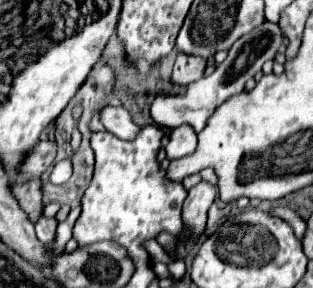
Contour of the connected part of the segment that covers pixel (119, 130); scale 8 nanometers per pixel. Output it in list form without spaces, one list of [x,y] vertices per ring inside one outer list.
[[[104,106],[104,110],[100,110],[100,122],[108,132],[122,140],[134,140],[138,134],[138,126],[130,120],[130,114],[124,106]]]

